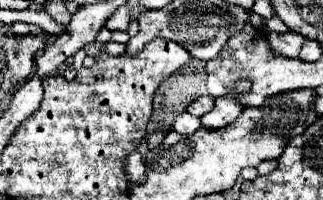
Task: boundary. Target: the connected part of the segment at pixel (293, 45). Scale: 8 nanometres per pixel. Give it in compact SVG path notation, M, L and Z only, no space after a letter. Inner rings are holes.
M264 27L262 33L264 33L264 37L266 37L266 41L268 41L270 49L272 49L272 53L280 55L280 57L292 57L292 59L296 59L302 43L306 41L302 35L296 35L294 31L280 35L280 33L274 33L274 31L270 31L270 29Z

